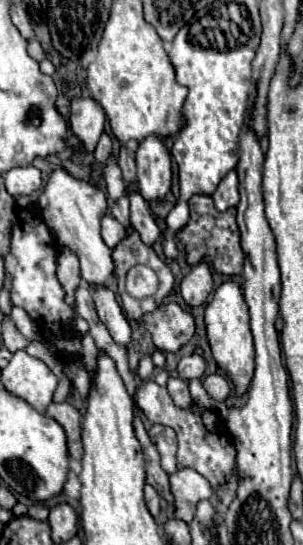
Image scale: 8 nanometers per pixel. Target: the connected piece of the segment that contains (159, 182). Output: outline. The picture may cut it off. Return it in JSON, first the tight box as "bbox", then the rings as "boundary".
{"bbox":[137,137,171,203],"boundary":[[[147,137],[137,149],[139,191],[149,203],[163,203],[171,191],[171,157],[157,137]]]}

